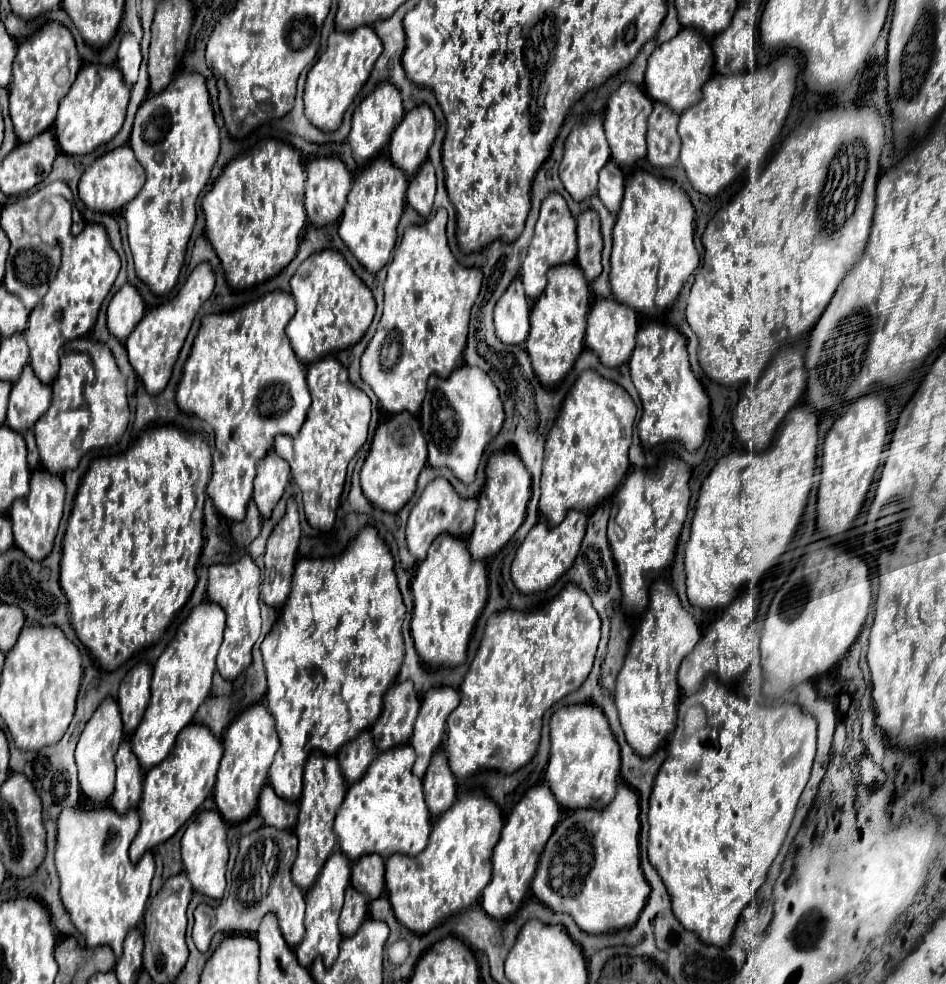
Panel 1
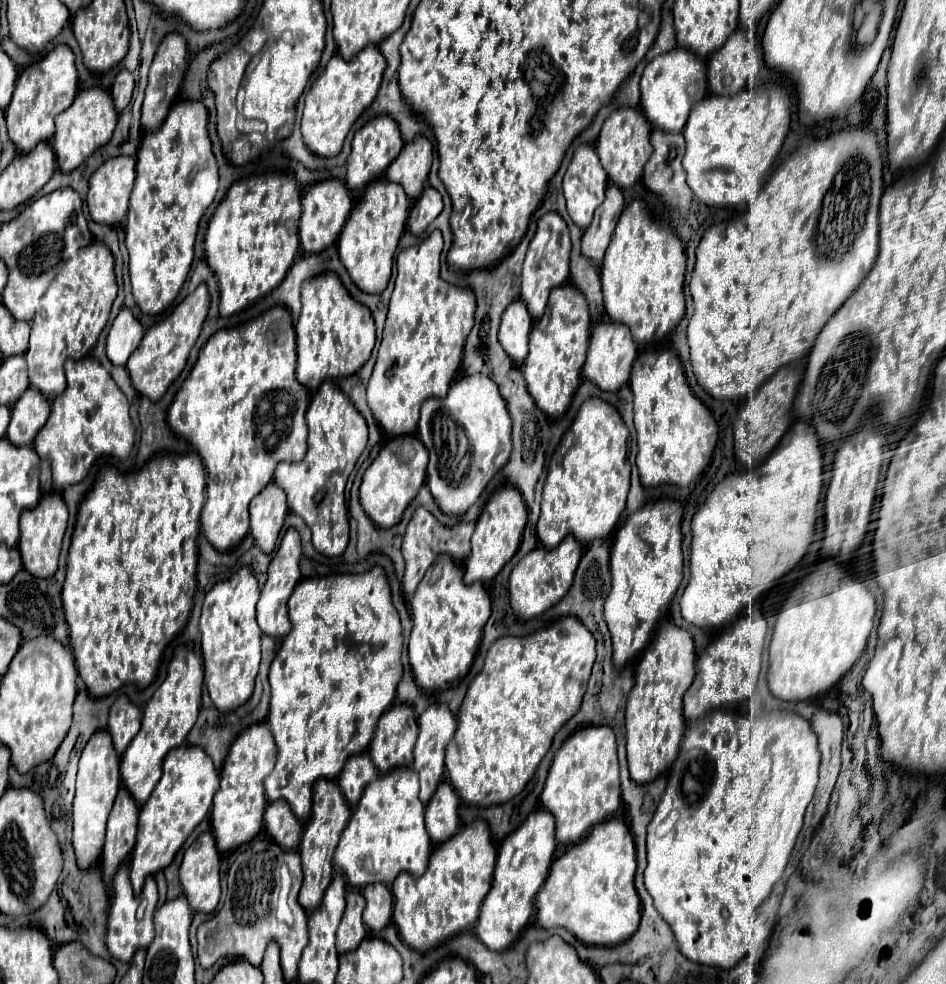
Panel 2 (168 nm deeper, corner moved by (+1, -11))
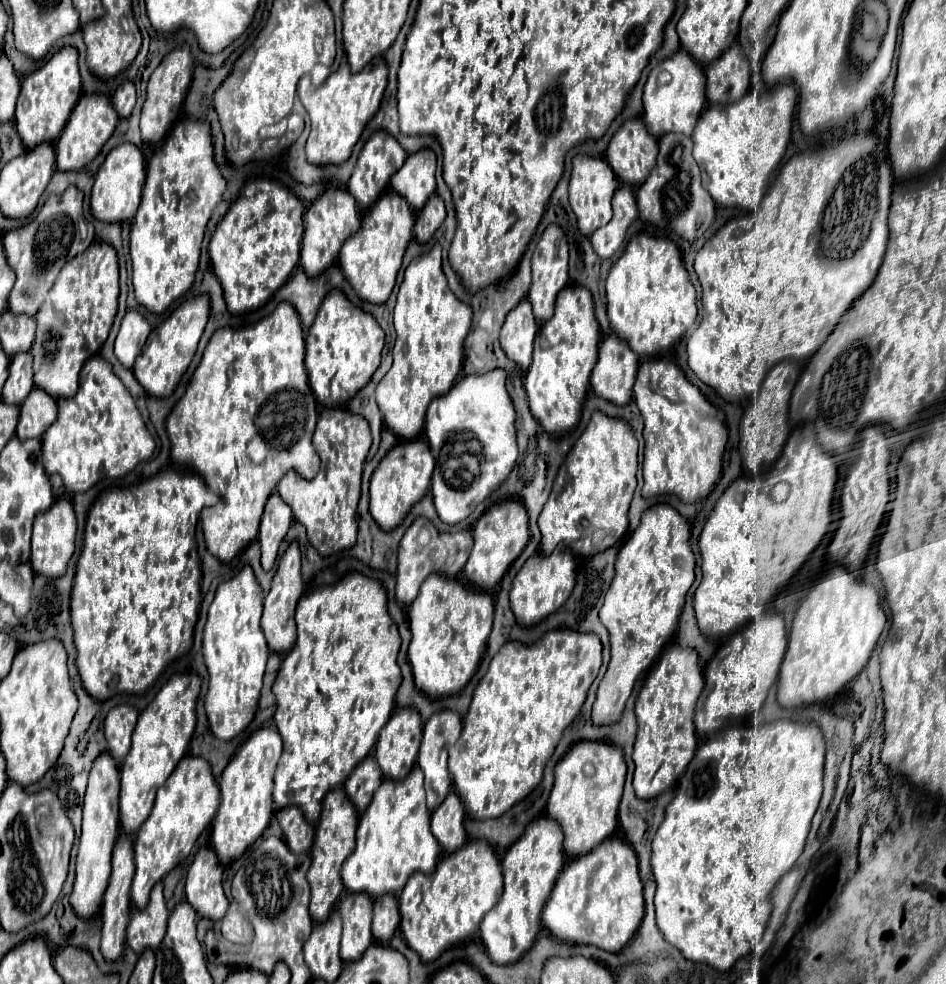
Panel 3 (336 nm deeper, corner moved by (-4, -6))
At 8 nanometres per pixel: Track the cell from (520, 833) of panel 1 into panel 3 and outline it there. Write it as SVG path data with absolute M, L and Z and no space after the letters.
M539 818L531 822L523 836L509 848L503 858L503 880L505 890L499 904L483 918L481 922L481 940L483 946L499 966L513 964L533 946L539 926L541 910L553 890L553 882L563 868L563 850L561 850L561 826L551 818Z

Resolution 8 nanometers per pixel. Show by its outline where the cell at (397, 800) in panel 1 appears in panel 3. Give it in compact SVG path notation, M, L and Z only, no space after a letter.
M415 766L403 780L385 780L379 786L379 790L375 792L373 802L361 816L359 828L357 828L357 846L341 868L341 878L343 878L345 888L349 892L369 894L371 898L381 898L385 894L397 896L413 872L431 874L437 868L437 862L441 856L441 846L437 846L437 840L433 838L433 834L429 830L429 818L431 818L431 814L425 806L423 774L421 774L419 766Z

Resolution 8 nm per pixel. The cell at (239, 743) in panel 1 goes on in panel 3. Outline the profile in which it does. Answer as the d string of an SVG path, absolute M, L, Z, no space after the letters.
M259 728L231 758L227 768L219 778L221 788L221 808L213 820L211 846L217 854L219 864L229 864L243 856L243 852L263 834L269 826L275 804L271 800L273 774L281 756L281 736L275 728Z

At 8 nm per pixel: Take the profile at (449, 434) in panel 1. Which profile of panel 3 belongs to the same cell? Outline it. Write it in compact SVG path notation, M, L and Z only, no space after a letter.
M489 370L459 380L449 394L435 398L425 416L425 436L435 456L433 504L445 524L465 520L477 504L497 490L517 460L515 410L507 394L505 370Z

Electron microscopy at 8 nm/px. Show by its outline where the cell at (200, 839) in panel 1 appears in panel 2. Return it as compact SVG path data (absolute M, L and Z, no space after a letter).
M210 831L200 833L184 851L180 863L180 883L190 909L200 913L216 911L220 901L220 853Z

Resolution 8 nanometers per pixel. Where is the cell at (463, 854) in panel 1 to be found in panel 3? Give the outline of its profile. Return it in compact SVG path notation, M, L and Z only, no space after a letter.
M471 840L461 850L445 856L433 874L415 872L399 894L401 932L423 962L437 960L447 948L471 938L481 918L497 904L503 890L501 864L485 840Z

